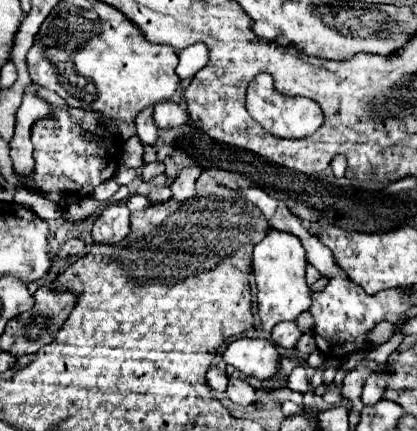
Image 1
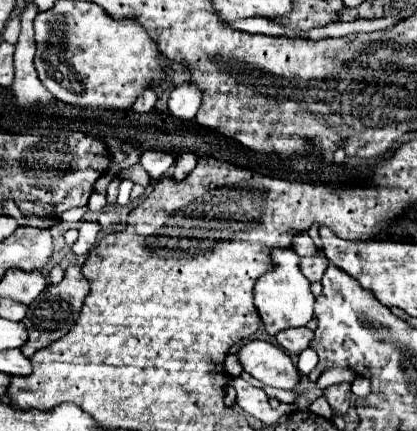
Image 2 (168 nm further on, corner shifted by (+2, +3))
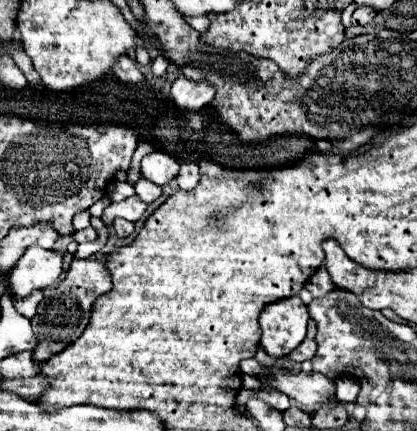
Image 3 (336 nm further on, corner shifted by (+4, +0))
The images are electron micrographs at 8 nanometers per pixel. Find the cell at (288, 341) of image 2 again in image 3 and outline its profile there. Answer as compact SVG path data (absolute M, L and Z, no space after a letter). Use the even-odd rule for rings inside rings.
M305 338L295 350L291 350L287 354L287 358L293 360L293 362L305 362L305 360L311 360L315 356L315 352L317 352L317 342Z

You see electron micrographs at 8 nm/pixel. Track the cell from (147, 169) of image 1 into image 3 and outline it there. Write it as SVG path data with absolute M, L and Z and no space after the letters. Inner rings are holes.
M155 150L141 160L141 172L143 172L143 178L163 186L177 176L179 162L173 156Z

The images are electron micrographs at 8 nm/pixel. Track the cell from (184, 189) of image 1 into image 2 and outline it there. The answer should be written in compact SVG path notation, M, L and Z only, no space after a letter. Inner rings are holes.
M181 153L177 157L177 163L175 163L175 169L173 169L173 177L175 179L185 179L193 167L197 165L197 157L193 153Z

